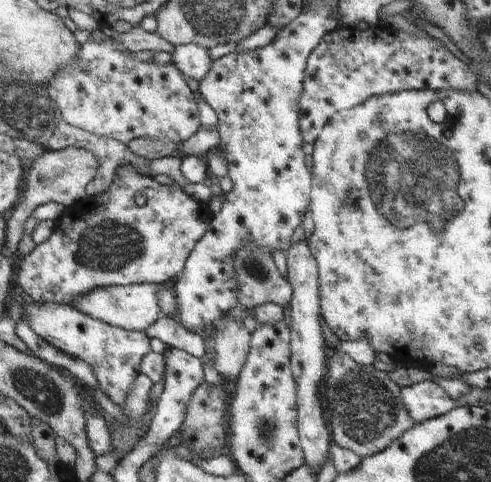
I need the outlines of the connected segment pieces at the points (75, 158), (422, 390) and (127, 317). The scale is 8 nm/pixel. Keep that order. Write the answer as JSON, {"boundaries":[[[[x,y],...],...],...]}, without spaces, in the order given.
{"boundaries":[[[[67,147],[61,150],[47,150],[43,156],[35,159],[28,168],[24,186],[22,187],[21,196],[17,200],[17,204],[7,222],[7,238],[5,248],[7,252],[3,252],[5,256],[11,256],[17,252],[17,246],[23,238],[23,226],[27,222],[27,218],[31,217],[33,210],[37,206],[47,204],[48,202],[57,202],[65,208],[77,205],[82,201],[89,199],[87,196],[87,186],[91,184],[91,180],[97,176],[99,162],[92,152],[81,147]]],[[[433,381],[401,387],[399,396],[401,396],[405,412],[415,423],[444,415],[457,407],[455,401]]],[[[136,284],[136,285],[116,285],[115,287],[97,288],[80,298],[73,298],[73,302],[67,304],[80,310],[83,314],[91,316],[128,331],[143,331],[151,328],[163,315],[159,304],[159,288],[162,284]]]]}

